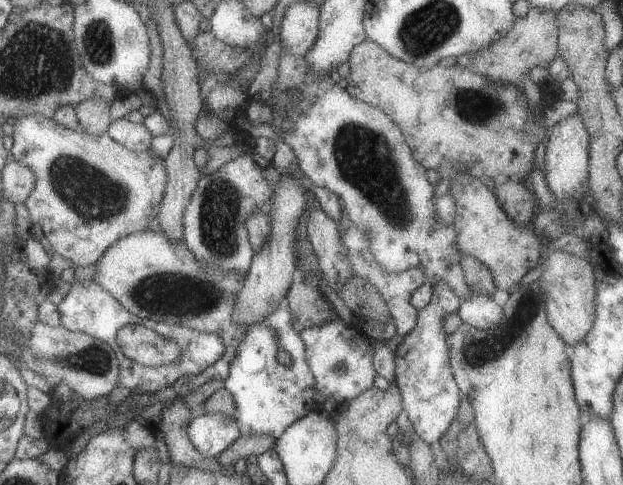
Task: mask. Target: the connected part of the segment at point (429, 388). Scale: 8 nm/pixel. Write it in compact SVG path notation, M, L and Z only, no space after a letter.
M431 281L431 285L430 302L417 311L414 328L401 339L394 352L394 383L399 390L401 409L408 417L415 437L436 446L444 431L449 429L459 407L459 388L451 373L442 322L444 317L459 309L460 299L446 283Z

